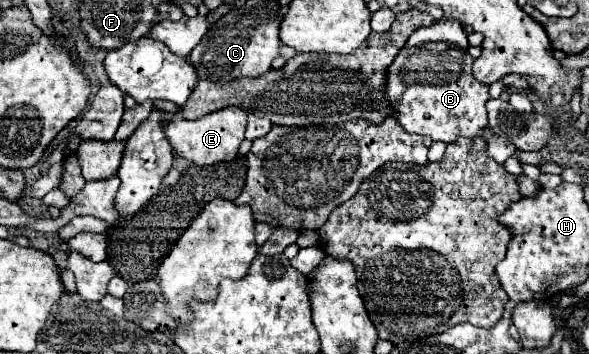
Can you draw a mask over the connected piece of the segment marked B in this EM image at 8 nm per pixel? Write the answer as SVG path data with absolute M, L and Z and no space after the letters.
M440 19L428 27L414 29L414 33L408 37L408 41L404 43L404 47L400 49L400 53L386 71L384 91L398 123L408 133L416 133L422 137L428 135L432 137L432 141L454 143L458 137L476 137L482 135L482 129L488 125L486 117L486 101L490 99L488 85L476 81L472 75L472 57L468 53L468 39L458 21Z

